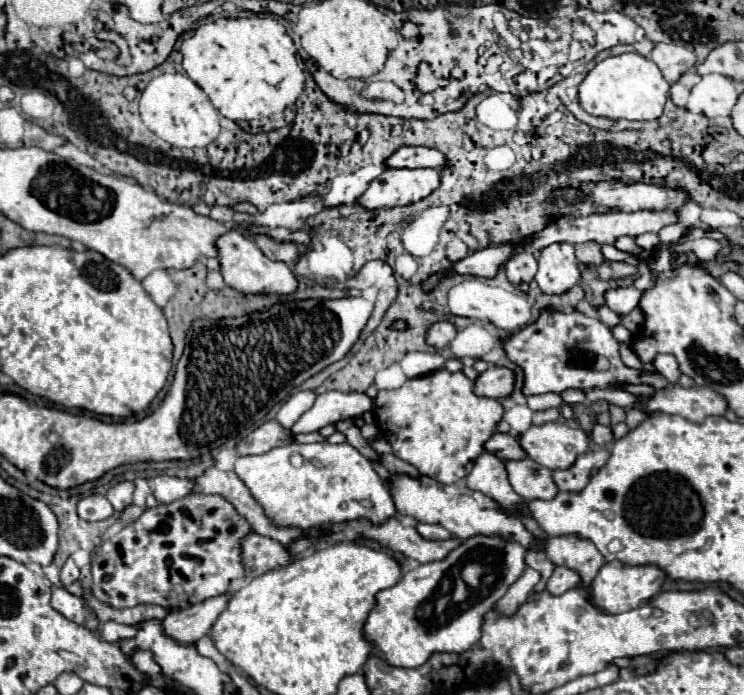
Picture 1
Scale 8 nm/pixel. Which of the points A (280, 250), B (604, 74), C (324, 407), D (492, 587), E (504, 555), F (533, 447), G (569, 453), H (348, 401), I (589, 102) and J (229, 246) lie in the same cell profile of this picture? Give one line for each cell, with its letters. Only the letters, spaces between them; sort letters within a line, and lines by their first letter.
A
B I
C H
D E
F G
J

